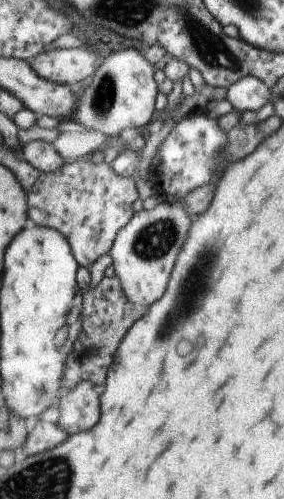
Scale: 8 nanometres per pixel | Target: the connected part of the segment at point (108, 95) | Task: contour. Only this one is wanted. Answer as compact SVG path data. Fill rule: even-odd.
M133 49L111 53L98 68L92 83L80 96L76 113L70 119L88 130L105 133L115 140L122 129L136 129L150 121L154 111L156 83L152 79L152 67Z

